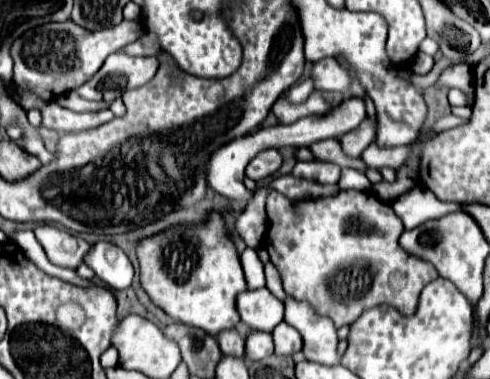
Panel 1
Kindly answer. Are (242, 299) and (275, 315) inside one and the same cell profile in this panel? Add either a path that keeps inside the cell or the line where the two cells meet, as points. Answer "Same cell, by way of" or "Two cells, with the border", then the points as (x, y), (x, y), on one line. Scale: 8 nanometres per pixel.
Same cell, by way of (262, 298)

